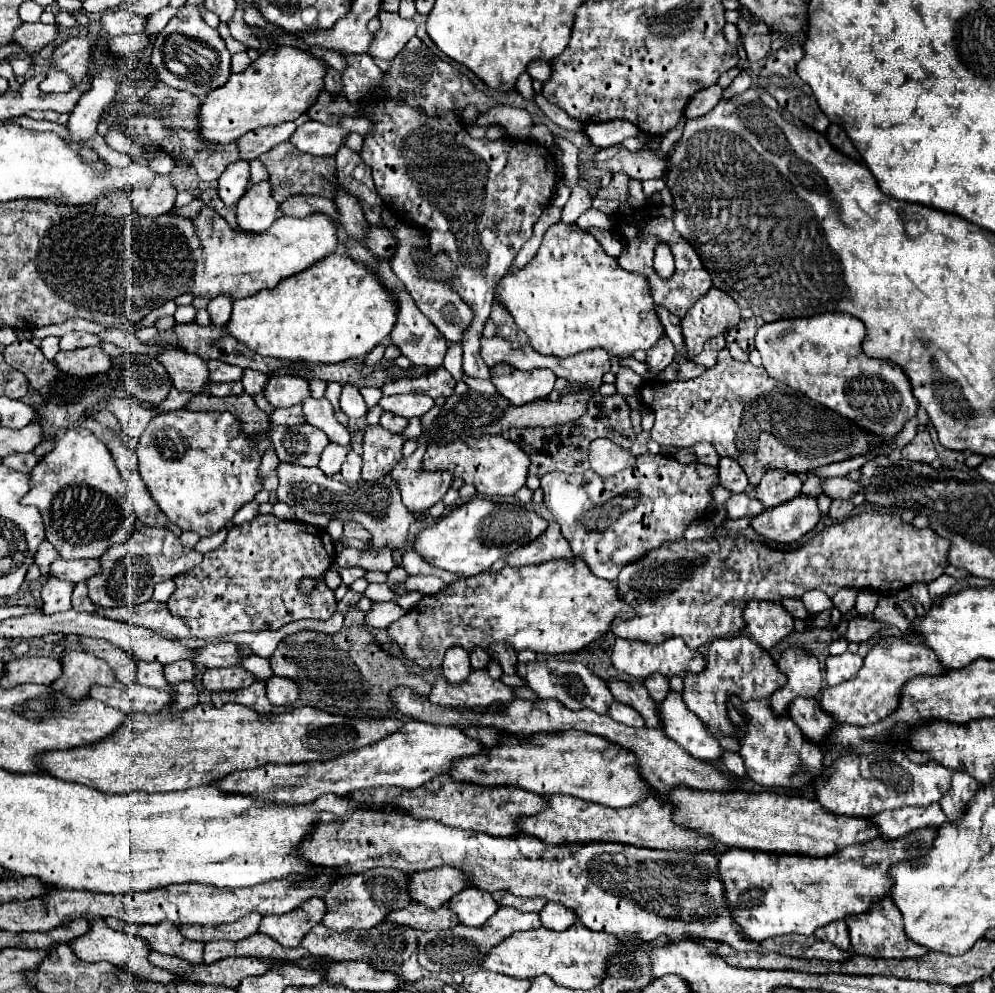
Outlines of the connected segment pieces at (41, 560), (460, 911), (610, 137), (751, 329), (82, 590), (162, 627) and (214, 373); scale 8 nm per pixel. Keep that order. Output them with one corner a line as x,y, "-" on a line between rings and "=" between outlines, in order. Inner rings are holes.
42,541
42,545
38,547
38,553
36,553
36,559
34,563
40,567
42,571
42,577
50,577
50,563
58,559
58,551
48,543
48,541
=
466,887
448,901
448,909
456,913
460,923
466,927
482,927
488,917
498,911
498,907
500,905
492,899
490,893
474,887
=
624,119
586,125
586,135
598,147
610,147
614,143
622,143
626,137
636,137
636,133
638,133
638,127
=
752,317
748,321
740,321
732,331
726,333
726,341
734,341
744,351
752,351
754,349
754,335
760,325
764,325
764,321
758,317
=
78,583
72,595
72,607
76,611
86,611
86,613
96,613
96,605
88,597
88,587
86,583
=
146,601
138,607
116,607
116,609
104,609
104,607
98,607
98,615
102,617
108,617
108,619
118,619
118,621
126,621
126,623
132,623
132,625
140,625
140,627
146,627
146,629
152,629
152,631
162,631
162,633
170,633
178,639
186,639
188,637
188,625
170,615
166,603
160,603
160,601
=
208,361
208,369
210,369
210,381
216,381
216,383
240,381
244,373
244,369
240,369
238,365
228,365
222,361

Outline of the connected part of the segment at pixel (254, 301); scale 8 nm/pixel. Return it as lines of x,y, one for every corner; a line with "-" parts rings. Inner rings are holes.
332,253
330,257
314,263
310,269
282,279
274,289
264,289
252,297
238,299
230,321
222,329
262,357
334,365
370,353
384,337
390,335
394,323
396,301
382,283
366,267
356,265
346,253

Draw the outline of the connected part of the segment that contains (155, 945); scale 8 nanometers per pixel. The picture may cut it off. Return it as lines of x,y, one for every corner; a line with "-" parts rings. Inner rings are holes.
106,917
104,919
106,925
110,929
116,929
116,931
124,931
132,937
142,937
146,939
148,947
152,951
158,951
158,953
166,953
166,955
174,955
174,957
180,957
188,963
202,963
202,949
204,945
198,943
198,941
190,941
190,939
184,939
180,933
178,933
178,927
174,923
154,923
154,925
130,925
130,923
122,923
114,917

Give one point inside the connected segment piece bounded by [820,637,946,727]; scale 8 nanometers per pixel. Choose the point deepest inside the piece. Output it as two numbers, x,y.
874,694

